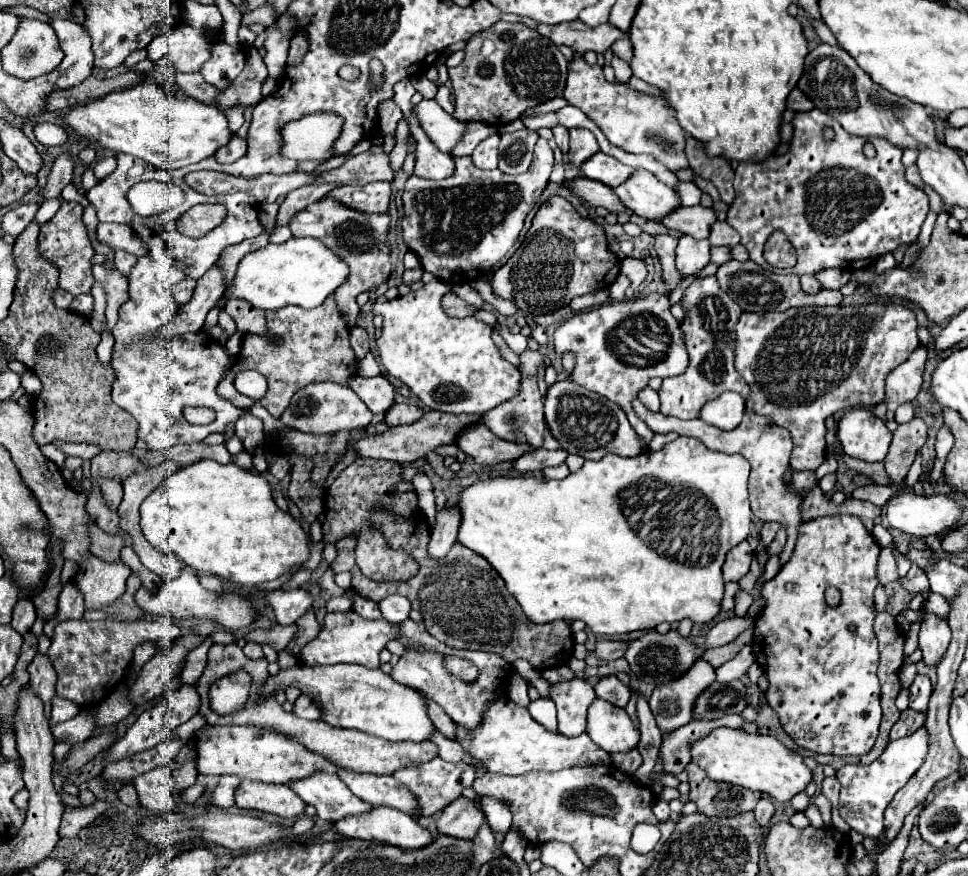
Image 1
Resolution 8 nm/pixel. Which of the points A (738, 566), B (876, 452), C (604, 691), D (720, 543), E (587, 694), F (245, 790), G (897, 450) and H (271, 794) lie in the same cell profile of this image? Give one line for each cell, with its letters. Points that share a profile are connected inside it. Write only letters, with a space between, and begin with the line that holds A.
A
B
C
D
E
F H
G

